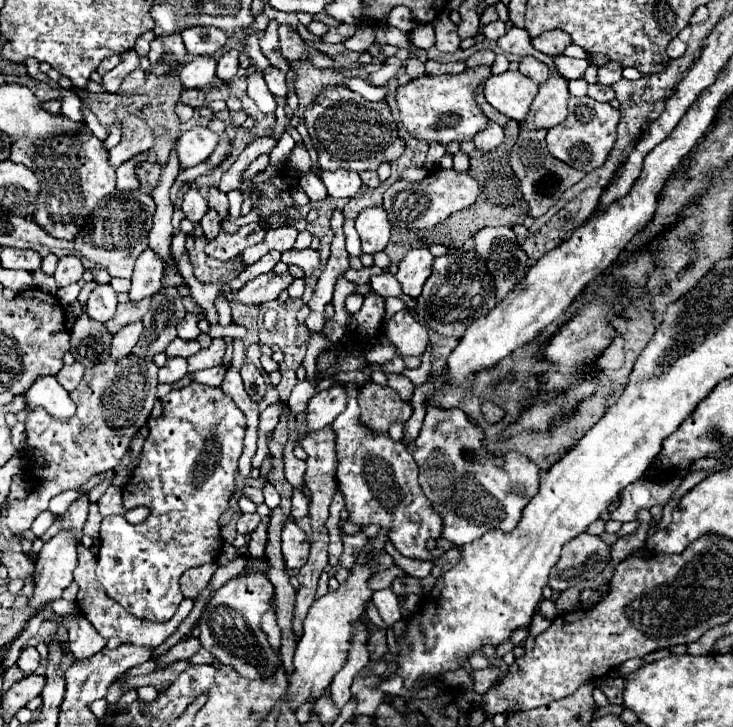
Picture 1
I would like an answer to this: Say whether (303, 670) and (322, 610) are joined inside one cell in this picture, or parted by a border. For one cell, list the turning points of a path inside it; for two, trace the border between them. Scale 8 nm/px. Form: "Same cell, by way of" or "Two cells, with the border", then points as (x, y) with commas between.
Same cell, by way of (317, 661)

